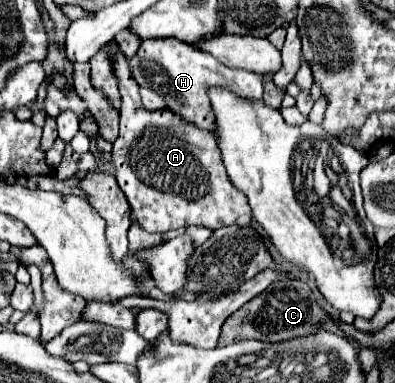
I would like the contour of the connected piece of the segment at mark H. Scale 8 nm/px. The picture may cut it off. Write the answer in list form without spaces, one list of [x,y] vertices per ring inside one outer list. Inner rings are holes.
[[[174,37],[166,39],[144,39],[140,43],[138,53],[134,59],[128,59],[130,73],[134,75],[134,81],[140,87],[148,87],[162,95],[166,99],[166,107],[170,111],[182,115],[182,119],[198,125],[200,129],[214,129],[214,115],[210,109],[210,101],[206,95],[206,87],[220,85],[230,89],[236,95],[250,97],[250,99],[262,99],[262,83],[264,77],[260,73],[244,71],[244,69],[230,69],[222,63],[218,63],[212,55],[206,55],[206,51],[198,49],[196,45],[182,43]]]

